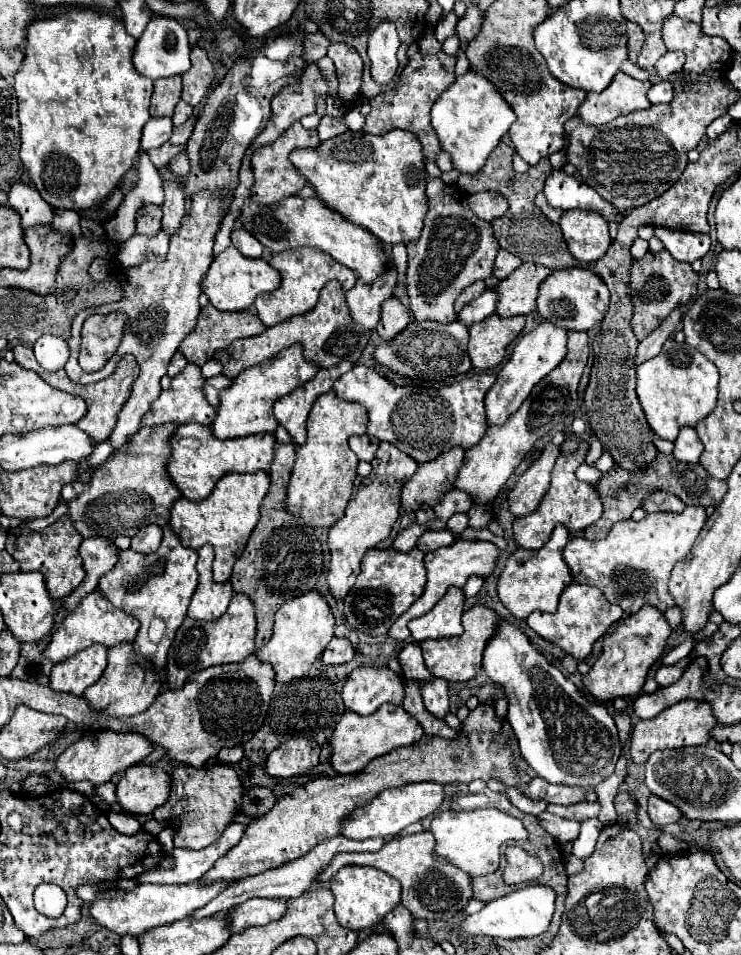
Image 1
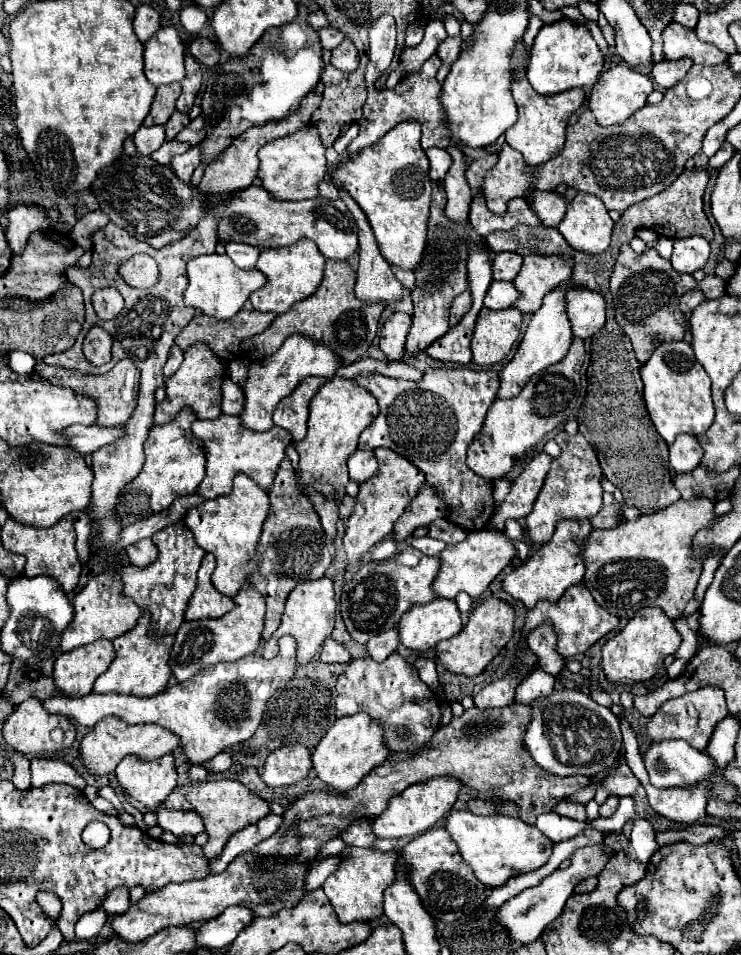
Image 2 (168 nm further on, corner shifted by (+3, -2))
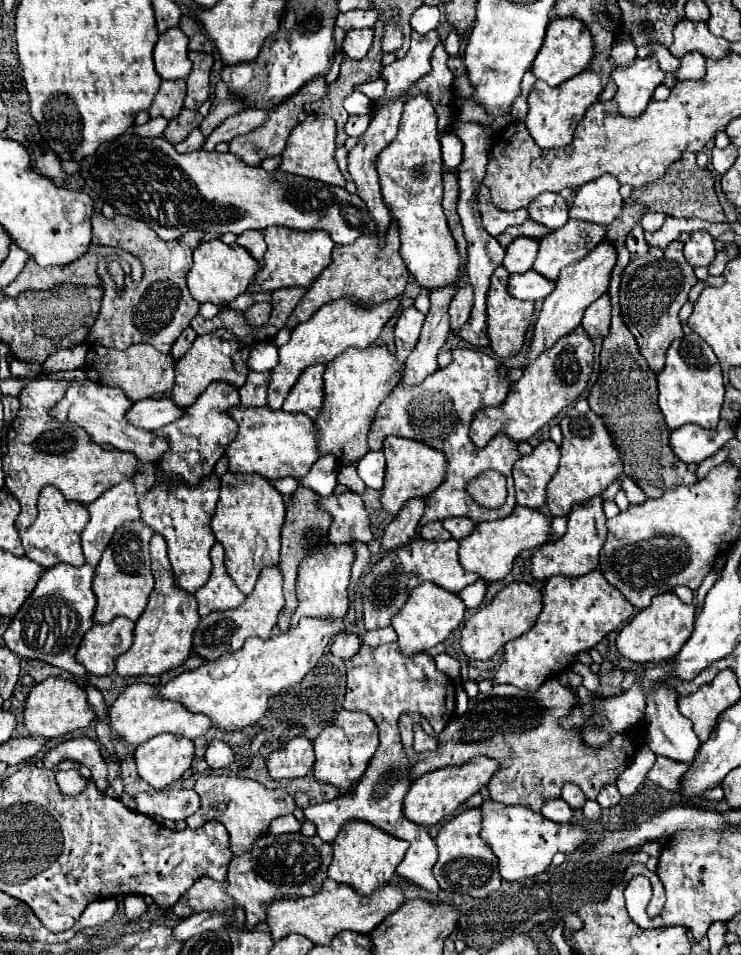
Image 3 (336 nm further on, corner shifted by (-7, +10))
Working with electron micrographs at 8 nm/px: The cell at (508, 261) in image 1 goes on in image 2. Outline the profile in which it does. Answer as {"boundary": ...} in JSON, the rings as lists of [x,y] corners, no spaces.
{"boundary":[[[498,252],[494,256],[494,280],[514,280],[522,268],[522,256],[516,252]]]}

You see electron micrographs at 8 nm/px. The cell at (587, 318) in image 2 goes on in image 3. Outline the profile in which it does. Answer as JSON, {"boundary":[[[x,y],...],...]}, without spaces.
{"boundary":[[[602,294],[594,304],[586,308],[582,326],[590,336],[606,336],[610,330],[610,318],[612,318],[610,296]]]}

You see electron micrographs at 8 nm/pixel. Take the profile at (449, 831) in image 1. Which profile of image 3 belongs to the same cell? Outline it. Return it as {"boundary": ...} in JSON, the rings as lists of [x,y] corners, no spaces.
{"boundary":[[[482,802],[478,808],[482,812],[480,838],[496,854],[500,862],[500,876],[508,882],[542,874],[550,866],[554,854],[572,854],[580,844],[588,840],[580,824],[556,824],[546,820],[542,814],[532,812],[530,808],[506,806],[498,802]]]}

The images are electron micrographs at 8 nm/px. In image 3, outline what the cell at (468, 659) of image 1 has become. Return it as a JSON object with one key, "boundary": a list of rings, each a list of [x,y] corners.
{"boundary":[[[510,582],[506,584],[490,604],[482,606],[476,614],[472,614],[464,626],[462,626],[462,636],[460,636],[460,646],[462,652],[470,658],[470,660],[490,660],[506,642],[516,640],[518,636],[526,634],[538,614],[542,610],[542,594],[538,588],[526,584],[526,582]]]}

